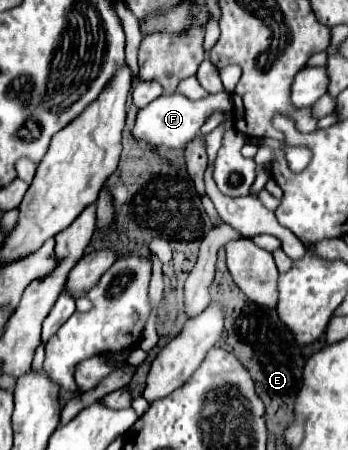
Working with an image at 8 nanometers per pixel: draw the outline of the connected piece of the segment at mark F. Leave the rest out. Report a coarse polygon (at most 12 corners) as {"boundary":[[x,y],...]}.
{"boundary":[[230,94],[161,95],[139,109],[133,135],[183,149]]}

